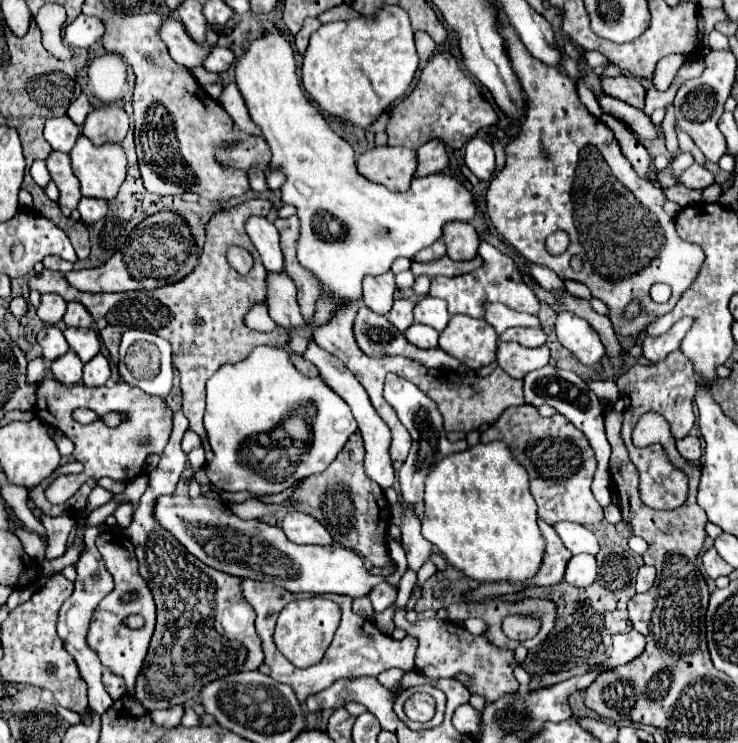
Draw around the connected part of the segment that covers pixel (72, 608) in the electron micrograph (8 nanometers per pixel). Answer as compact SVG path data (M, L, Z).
M99 526L88 527L84 532L84 542L86 545L85 553L79 557L77 561L77 581L75 581L75 591L73 595L63 603L61 611L59 611L59 623L57 623L57 633L67 649L69 655L73 655L77 667L79 667L79 673L81 677L85 679L85 683L89 685L89 705L95 713L99 713L99 716L103 715L111 705L113 705L113 699L109 697L109 693L105 691L103 683L101 683L101 671L103 671L103 665L97 657L97 653L93 653L93 649L89 649L87 645L87 631L89 631L89 623L91 623L91 617L93 617L93 611L95 607L101 603L101 599L111 593L113 589L113 579L109 577L109 571L105 569L103 561L101 561L101 555L95 545L97 536L103 532Z

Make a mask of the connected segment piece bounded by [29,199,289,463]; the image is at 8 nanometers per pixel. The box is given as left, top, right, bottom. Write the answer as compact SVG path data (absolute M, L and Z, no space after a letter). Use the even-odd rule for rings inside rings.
M249 199L245 203L239 203L235 207L225 207L221 211L217 211L209 225L207 225L207 241L205 241L205 247L199 255L199 265L193 269L191 275L187 275L185 279L181 279L179 283L173 283L173 285L165 285L165 287L159 287L159 289L153 289L153 291L133 291L133 293L101 293L101 295L93 295L93 293L81 293L77 289L73 289L65 277L59 273L59 271L49 271L49 269L43 269L43 273L39 275L33 275L31 281L29 281L29 287L31 289L37 289L39 293L59 293L65 301L79 301L81 305L85 305L85 309L89 311L89 315L95 319L95 325L97 325L97 331L105 343L105 347L109 349L111 355L119 355L119 343L121 343L121 335L125 333L125 329L131 329L131 327L157 327L157 331L163 333L163 337L171 343L173 347L173 365L179 369L181 373L181 379L183 379L183 411L185 411L185 417L189 419L189 429L195 431L201 441L203 441L203 447L205 447L205 453L207 453L207 463L213 459L213 451L209 447L209 441L207 441L207 433L205 433L205 427L203 427L203 411L205 411L205 383L207 379L221 367L221 365L227 365L227 363L237 363L241 359L245 359L253 347L257 345L283 345L289 341L287 337L287 331L281 326L276 326L271 333L259 333L259 331L251 331L245 327L243 323L243 317L245 313L251 309L253 303L265 303L265 289L267 289L267 271L265 267L261 265L261 259L259 259L259 253L257 249L253 249L253 243L249 241L247 233L245 233L245 221L251 217L251 215L267 215L269 211L273 209L273 203L267 201L267 199ZM231 245L239 245L239 247L245 247L253 259L255 259L255 265L253 269L247 273L247 275L239 275L235 269L231 269L231 265L227 263L227 249Z

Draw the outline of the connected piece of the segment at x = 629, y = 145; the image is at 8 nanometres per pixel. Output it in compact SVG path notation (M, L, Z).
M603 113L603 115L601 115L601 121L603 121L609 129L613 129L613 133L617 135L617 139L621 141L623 155L629 159L629 163L631 163L633 169L639 173L639 177L649 179L649 171L653 171L653 167L651 167L651 155L649 155L649 151L643 147L643 143L633 135L633 131L631 131L625 123L617 121L613 115Z

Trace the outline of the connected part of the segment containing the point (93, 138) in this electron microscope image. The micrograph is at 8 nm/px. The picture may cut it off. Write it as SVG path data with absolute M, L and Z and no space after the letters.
M99 107L89 113L89 117L83 123L83 135L93 145L105 145L105 143L121 143L127 135L127 113L121 107Z

